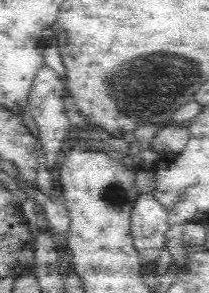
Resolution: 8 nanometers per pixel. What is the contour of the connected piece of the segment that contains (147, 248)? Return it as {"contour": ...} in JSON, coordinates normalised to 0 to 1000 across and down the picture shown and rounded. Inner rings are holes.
{"contour":[[[670,659],[627,730],[627,799],[641,843],[679,884],[684,915],[746,901],[770,853],[794,846],[799,717],[732,659]]]}

